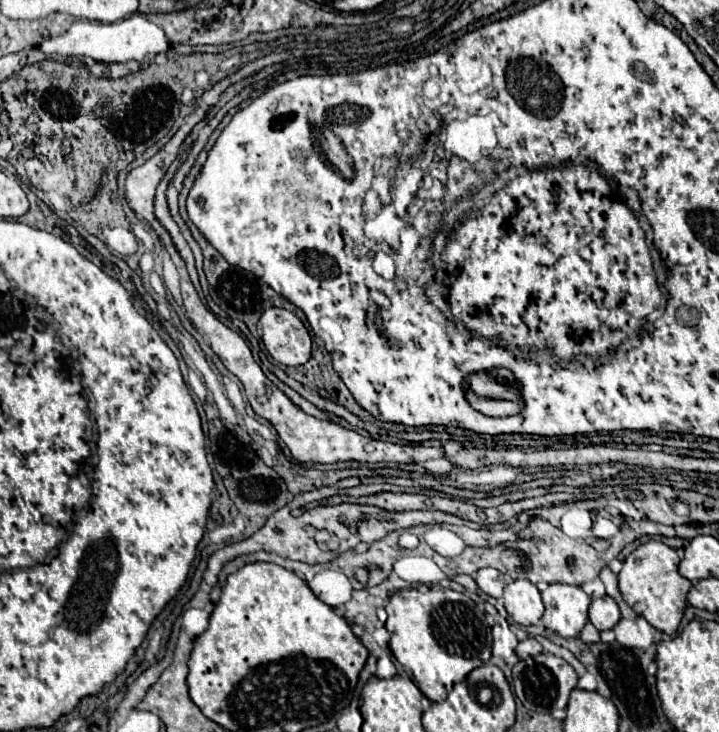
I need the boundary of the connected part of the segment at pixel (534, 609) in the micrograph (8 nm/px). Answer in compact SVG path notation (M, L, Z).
M514 580L504 588L504 608L522 626L538 624L544 614L540 592L530 580Z

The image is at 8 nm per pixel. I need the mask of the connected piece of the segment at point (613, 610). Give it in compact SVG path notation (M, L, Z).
M602 596L602 598L592 600L588 608L588 616L590 616L590 622L598 630L610 630L620 620L620 610L610 596Z

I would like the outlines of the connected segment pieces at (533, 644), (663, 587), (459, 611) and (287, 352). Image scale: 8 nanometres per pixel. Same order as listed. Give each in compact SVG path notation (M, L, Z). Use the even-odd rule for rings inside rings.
M534 638L522 640L522 642L518 644L518 648L516 648L516 654L518 654L520 660L526 660L526 658L536 656L536 654L540 654L540 652L542 652L542 646L540 646Z
M648 540L624 560L624 566L618 574L618 588L624 602L664 634L676 634L686 608L686 594L692 586L690 580L678 574L678 562L680 558L676 550L658 540Z
M421 584L418 588L408 588L394 592L394 596L386 604L388 620L386 630L390 634L390 650L394 658L402 664L404 672L412 678L412 682L422 690L422 694L436 702L436 686L444 686L450 690L456 682L462 682L474 668L488 664L492 654L492 634L486 614L476 606L468 596L454 592L442 586Z
M268 308L260 316L262 344L268 354L284 366L300 366L308 362L312 340L302 320L284 308Z

